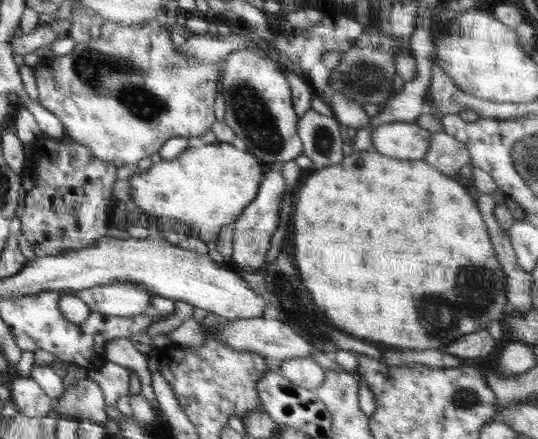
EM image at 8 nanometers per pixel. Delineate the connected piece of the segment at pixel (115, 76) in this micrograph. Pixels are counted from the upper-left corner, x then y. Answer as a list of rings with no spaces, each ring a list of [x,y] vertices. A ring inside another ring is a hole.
[[[157,16],[154,20],[145,22],[142,26],[125,26],[125,24],[116,24],[115,22],[106,22],[101,24],[101,34],[97,40],[91,39],[87,43],[78,44],[65,56],[44,59],[32,66],[38,90],[38,101],[44,108],[53,112],[64,127],[64,136],[83,144],[88,147],[94,156],[98,159],[105,160],[106,163],[113,164],[116,168],[121,166],[134,166],[142,158],[151,157],[152,154],[158,152],[162,145],[173,136],[185,136],[192,143],[197,143],[199,136],[211,130],[212,124],[216,121],[214,117],[214,100],[216,100],[217,92],[221,89],[219,80],[221,77],[221,64],[197,64],[193,58],[187,58],[183,52],[179,52],[179,48],[175,48],[173,44],[173,34],[165,25],[165,16]]]

